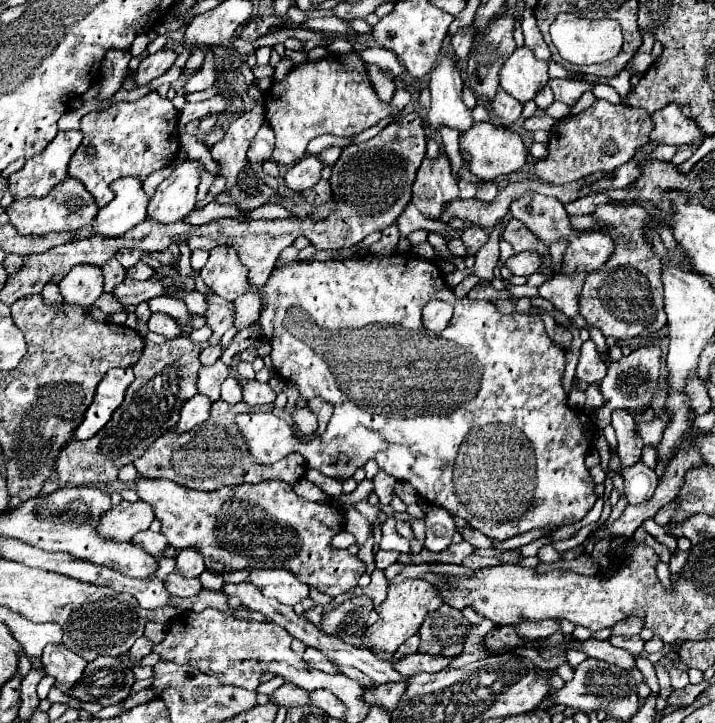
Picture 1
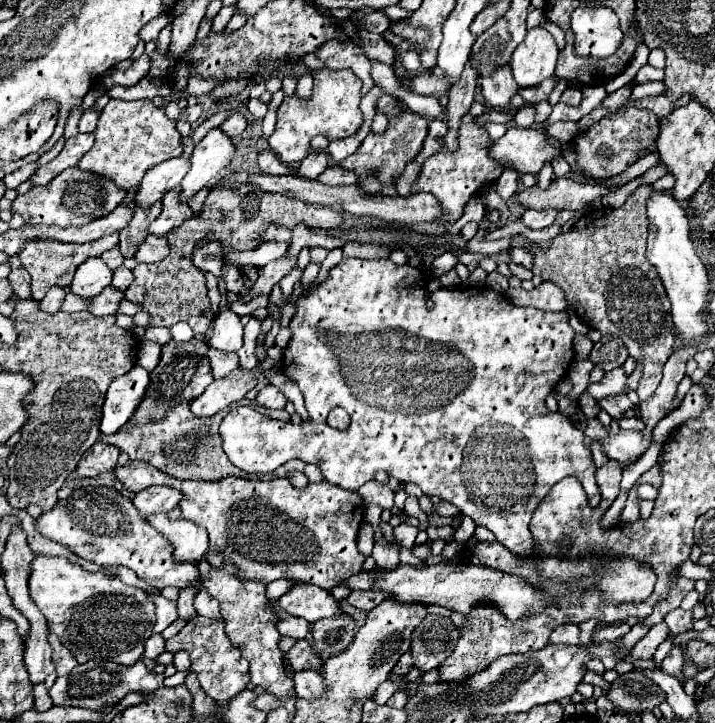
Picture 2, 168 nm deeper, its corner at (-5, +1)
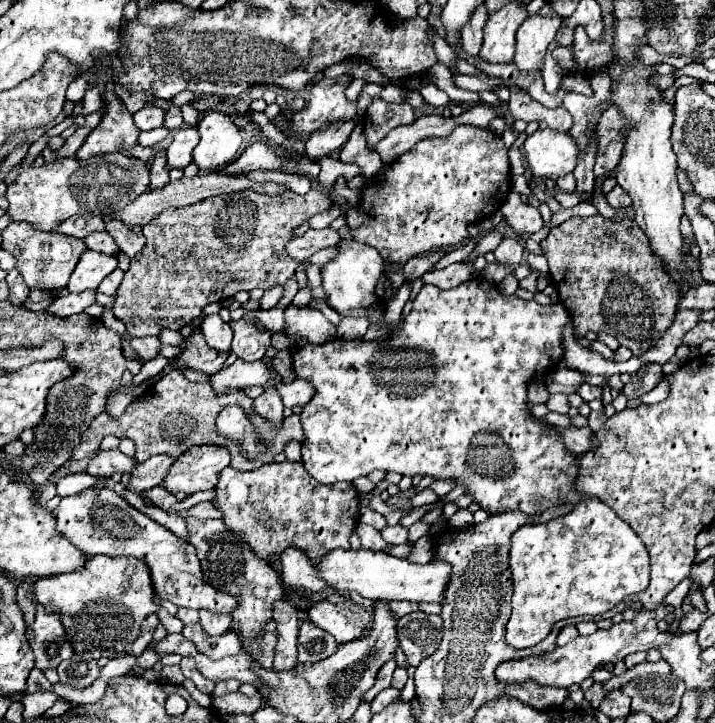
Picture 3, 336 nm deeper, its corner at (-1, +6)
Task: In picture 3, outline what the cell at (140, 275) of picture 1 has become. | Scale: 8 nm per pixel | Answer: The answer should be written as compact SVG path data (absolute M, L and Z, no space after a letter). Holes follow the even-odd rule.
M120 269L112 271L112 273L110 273L102 283L100 283L98 291L100 291L100 293L106 293L106 295L114 295L116 289L118 289L118 285L122 283L122 277L124 277L124 273L122 273Z

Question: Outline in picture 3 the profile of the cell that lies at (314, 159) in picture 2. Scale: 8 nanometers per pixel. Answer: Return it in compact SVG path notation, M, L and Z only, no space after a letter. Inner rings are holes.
M354 121L330 123L330 127L314 131L314 135L310 135L306 141L306 155L310 159L318 159L318 157L326 157L334 153L348 141L354 125L356 125Z

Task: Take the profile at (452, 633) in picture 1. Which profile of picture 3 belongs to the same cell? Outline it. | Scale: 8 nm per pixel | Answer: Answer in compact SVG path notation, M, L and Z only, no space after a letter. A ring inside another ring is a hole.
M414 611L400 617L396 629L400 649L406 653L408 665L412 667L418 667L418 663L426 655L432 655L442 639L440 615L428 615L422 611Z

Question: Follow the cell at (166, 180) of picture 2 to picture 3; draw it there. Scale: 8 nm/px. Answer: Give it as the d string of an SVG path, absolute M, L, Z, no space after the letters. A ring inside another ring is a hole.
M184 127L178 129L170 147L166 149L168 153L168 169L184 169L188 163L192 163L192 151L198 145L198 131L196 127Z

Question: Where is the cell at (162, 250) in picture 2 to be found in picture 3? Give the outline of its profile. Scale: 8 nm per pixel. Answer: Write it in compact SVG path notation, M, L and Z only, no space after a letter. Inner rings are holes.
M110 219L106 221L106 231L114 237L116 245L120 247L122 253L126 253L130 259L142 251L146 239L142 235L136 235L132 229L128 229L120 219Z

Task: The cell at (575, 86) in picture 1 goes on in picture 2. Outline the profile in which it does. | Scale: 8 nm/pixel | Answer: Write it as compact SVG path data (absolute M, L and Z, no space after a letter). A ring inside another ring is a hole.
M566 88L566 90L562 92L560 102L568 104L568 106L580 106L580 102L582 102L582 92L580 92L578 88Z

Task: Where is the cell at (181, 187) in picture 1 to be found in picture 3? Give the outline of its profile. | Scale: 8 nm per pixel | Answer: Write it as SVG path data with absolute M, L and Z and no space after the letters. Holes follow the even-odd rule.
M206 113L198 125L198 133L200 143L194 149L194 163L200 171L216 171L236 159L242 135L228 113Z

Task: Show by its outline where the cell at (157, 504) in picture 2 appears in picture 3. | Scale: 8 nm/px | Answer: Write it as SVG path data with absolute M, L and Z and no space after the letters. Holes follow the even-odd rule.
M214 445L190 447L174 461L170 473L162 481L162 487L172 495L174 493L192 495L204 489L214 489L220 471L228 465L230 465L230 451L226 447L214 447Z

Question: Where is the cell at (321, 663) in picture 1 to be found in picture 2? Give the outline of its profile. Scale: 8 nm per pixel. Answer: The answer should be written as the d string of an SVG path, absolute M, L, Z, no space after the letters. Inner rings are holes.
M298 640L298 642L284 654L284 658L292 664L294 670L314 668L316 672L322 672L324 660L318 660L318 656L314 656L314 648L308 644L308 640Z

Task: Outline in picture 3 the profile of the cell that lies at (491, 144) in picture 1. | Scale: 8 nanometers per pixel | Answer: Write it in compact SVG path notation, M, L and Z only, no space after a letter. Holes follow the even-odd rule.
M542 129L524 143L524 155L534 177L564 177L574 171L578 161L576 141L562 131Z

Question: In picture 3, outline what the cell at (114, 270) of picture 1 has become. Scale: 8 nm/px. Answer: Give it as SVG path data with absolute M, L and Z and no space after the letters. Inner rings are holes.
M94 231L84 239L86 247L104 255L114 255L118 253L118 245L114 243L114 239L110 239L110 235L106 231Z

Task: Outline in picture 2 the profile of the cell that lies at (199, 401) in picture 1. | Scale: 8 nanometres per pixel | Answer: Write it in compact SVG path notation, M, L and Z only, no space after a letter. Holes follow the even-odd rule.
M238 368L222 380L214 380L206 392L190 402L190 410L196 416L214 416L234 402L240 402L248 390L256 386L256 376L252 370Z

